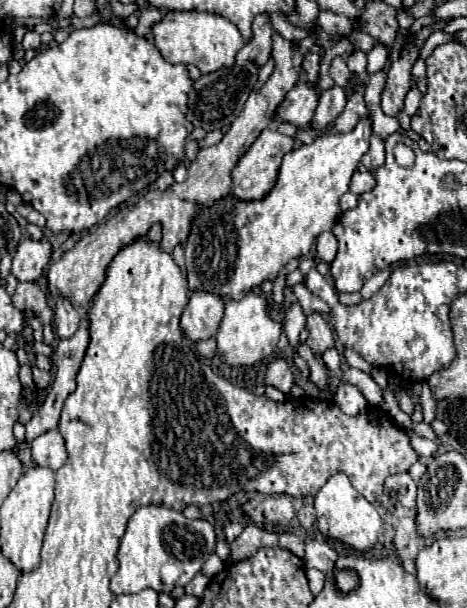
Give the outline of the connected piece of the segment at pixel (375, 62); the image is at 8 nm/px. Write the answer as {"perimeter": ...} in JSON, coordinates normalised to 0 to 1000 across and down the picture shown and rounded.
{"perimeter":[[[805,72],[805,76],[788,86],[788,112],[784,112],[784,118],[788,118],[788,122],[814,118],[818,109],[831,102],[831,89],[835,89],[835,79],[831,79],[831,76]]]}

